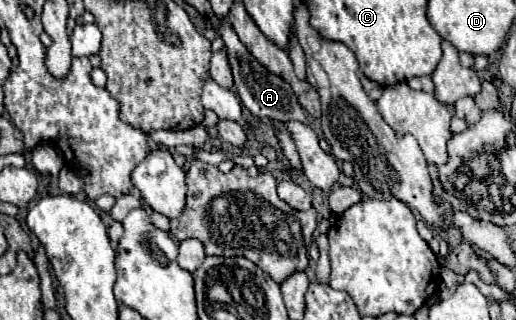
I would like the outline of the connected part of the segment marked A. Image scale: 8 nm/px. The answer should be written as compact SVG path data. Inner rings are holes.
M230 24L226 26L220 26L220 36L222 40L226 42L226 54L228 54L228 62L230 62L230 68L232 68L232 74L234 74L234 88L242 100L242 104L258 118L272 118L272 120L282 120L282 122L288 122L288 120L300 120L300 122L306 122L306 112L302 110L302 106L298 104L292 88L288 82L284 82L280 76L268 72L248 50L246 46L238 40L236 32L232 30Z

